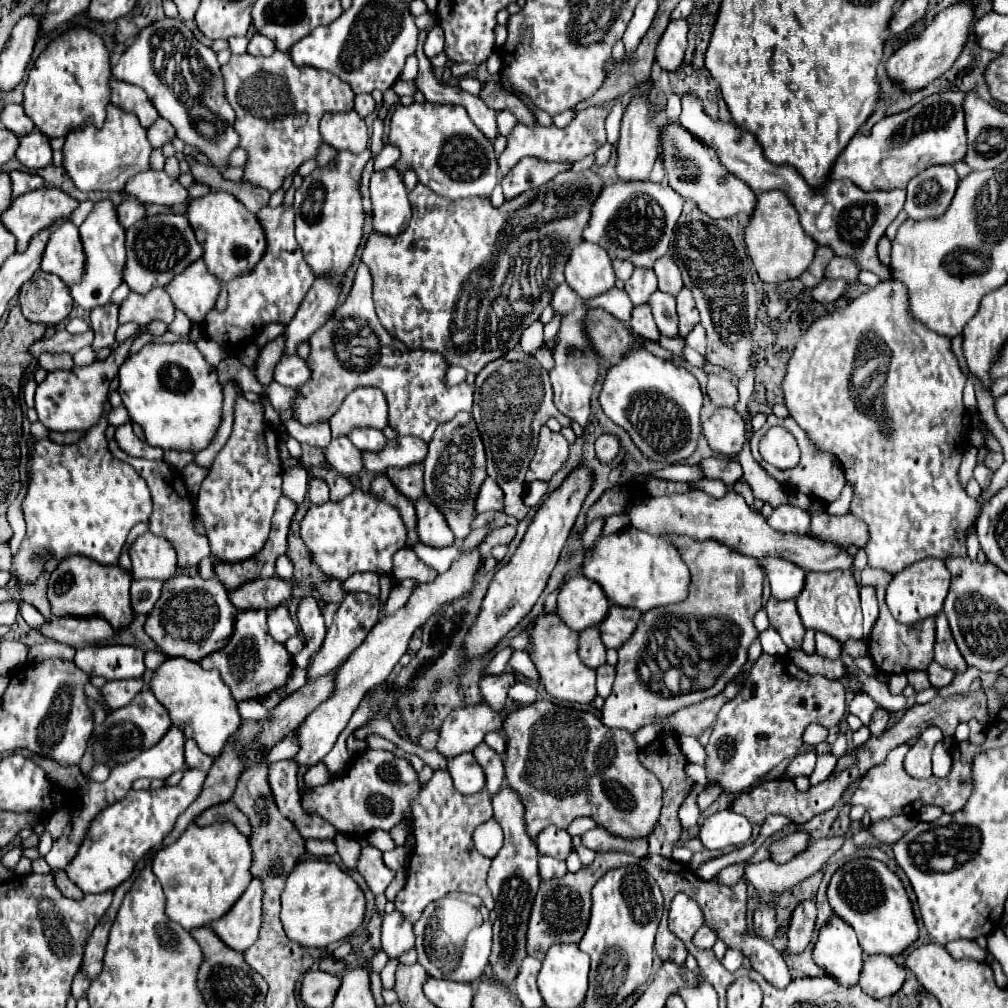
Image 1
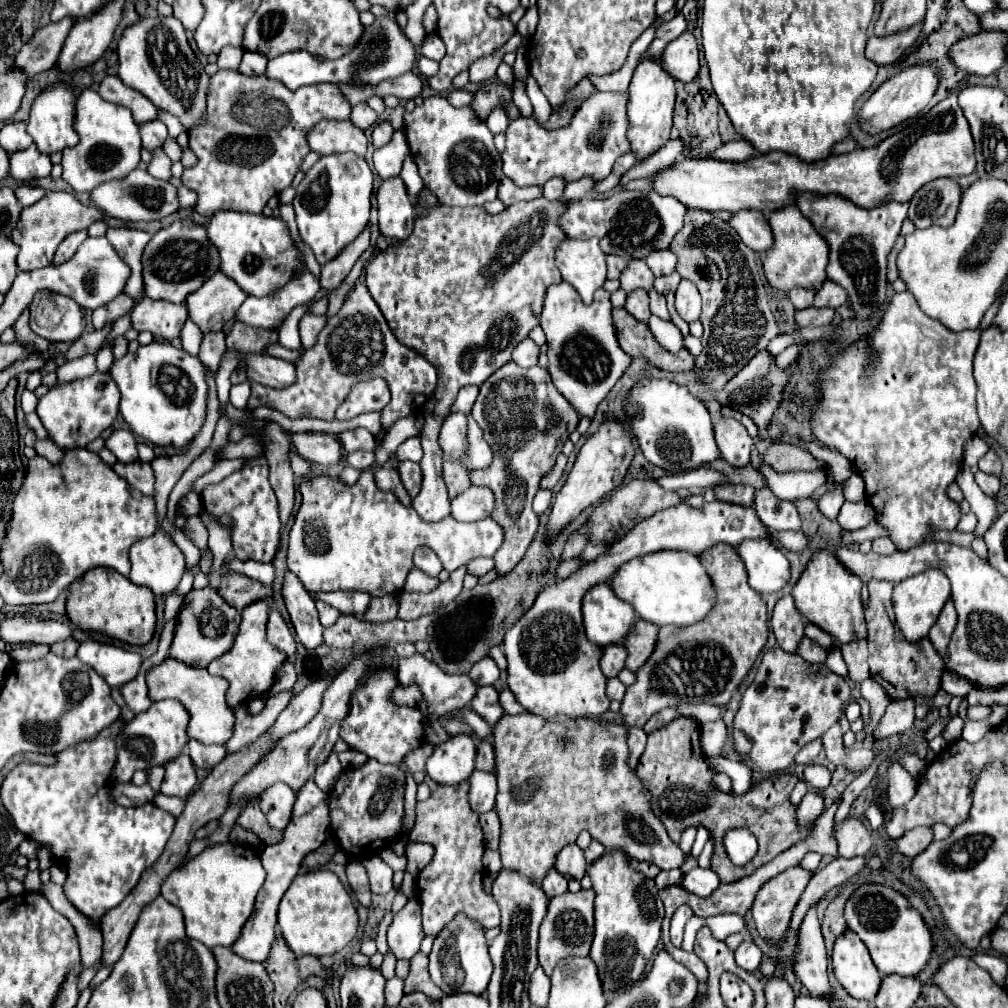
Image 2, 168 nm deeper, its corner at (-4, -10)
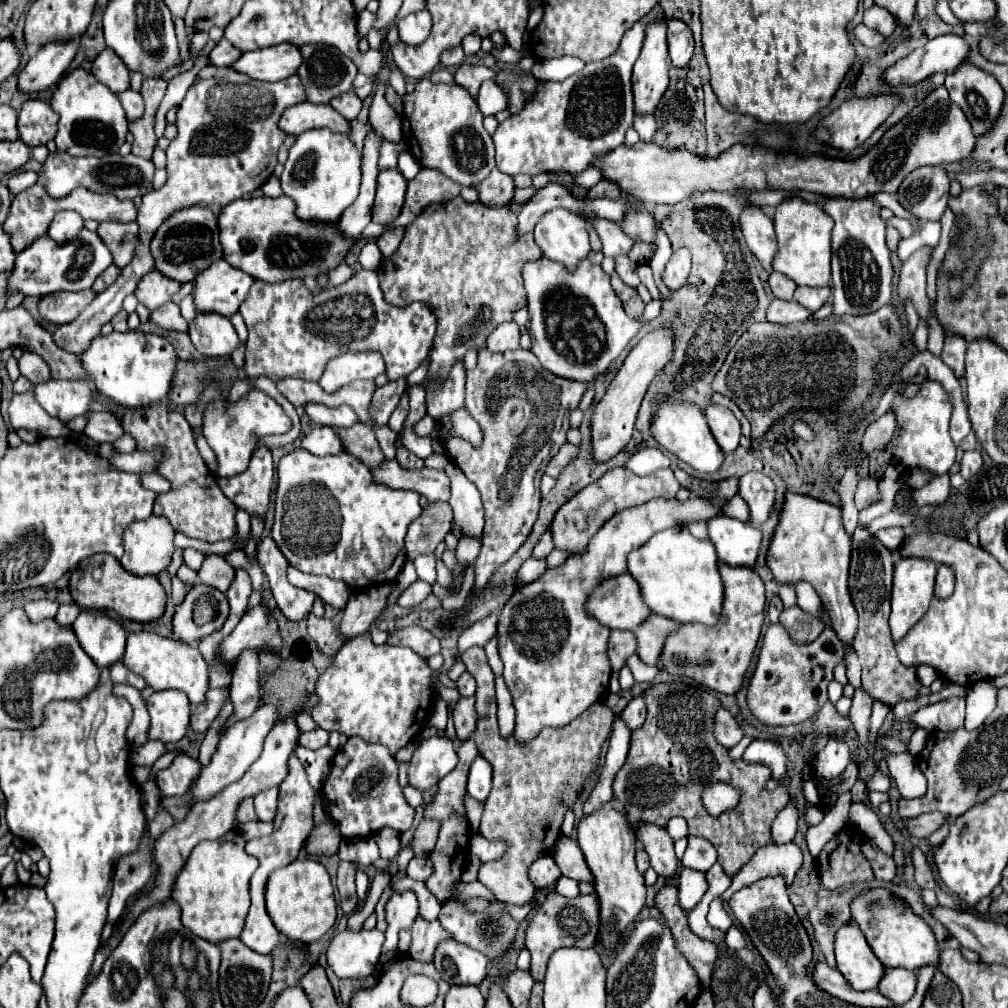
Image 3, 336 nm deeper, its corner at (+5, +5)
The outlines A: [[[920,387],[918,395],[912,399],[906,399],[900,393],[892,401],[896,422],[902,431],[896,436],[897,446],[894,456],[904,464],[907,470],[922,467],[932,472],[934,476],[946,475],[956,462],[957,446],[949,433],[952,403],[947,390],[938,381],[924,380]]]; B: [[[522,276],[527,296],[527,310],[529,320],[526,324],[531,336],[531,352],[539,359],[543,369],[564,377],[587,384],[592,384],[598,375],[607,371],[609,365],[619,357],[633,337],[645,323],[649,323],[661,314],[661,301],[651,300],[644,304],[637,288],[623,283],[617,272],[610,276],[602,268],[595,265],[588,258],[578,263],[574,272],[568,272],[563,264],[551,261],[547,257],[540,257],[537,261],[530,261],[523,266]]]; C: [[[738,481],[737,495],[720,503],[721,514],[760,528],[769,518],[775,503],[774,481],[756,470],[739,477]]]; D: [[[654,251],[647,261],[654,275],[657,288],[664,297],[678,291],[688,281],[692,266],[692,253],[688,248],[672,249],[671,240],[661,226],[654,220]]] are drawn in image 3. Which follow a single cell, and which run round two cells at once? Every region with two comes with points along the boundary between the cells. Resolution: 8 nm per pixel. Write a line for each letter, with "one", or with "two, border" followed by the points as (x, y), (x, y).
A: one
B: two, border (610, 276), (611, 287), (628, 315), (633, 317), (640, 316), (643, 313), (644, 304)
C: two, border (737, 495), (746, 503), (748, 521)
D: two, border (674, 250), (660, 272), (661, 281), (672, 291)

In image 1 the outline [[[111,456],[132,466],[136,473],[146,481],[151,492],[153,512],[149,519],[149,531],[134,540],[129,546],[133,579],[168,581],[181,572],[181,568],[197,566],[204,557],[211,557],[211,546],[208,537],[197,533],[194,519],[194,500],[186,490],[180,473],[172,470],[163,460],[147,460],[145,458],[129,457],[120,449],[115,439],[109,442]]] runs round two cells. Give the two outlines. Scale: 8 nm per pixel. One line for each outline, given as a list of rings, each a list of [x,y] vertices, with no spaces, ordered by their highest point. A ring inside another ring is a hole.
[[[115,439],[109,442],[109,450],[111,456],[132,466],[132,469],[136,470],[136,473],[146,481],[153,501],[153,512],[149,519],[149,532],[168,539],[172,546],[175,546],[179,567],[191,568],[197,566],[204,557],[211,557],[211,546],[208,537],[198,534],[195,529],[194,500],[189,496],[180,473],[172,470],[172,467],[164,462],[164,459],[147,460],[127,456],[117,445]]]
[[[147,531],[136,538],[127,552],[133,579],[168,581],[181,572],[175,546],[152,532]]]

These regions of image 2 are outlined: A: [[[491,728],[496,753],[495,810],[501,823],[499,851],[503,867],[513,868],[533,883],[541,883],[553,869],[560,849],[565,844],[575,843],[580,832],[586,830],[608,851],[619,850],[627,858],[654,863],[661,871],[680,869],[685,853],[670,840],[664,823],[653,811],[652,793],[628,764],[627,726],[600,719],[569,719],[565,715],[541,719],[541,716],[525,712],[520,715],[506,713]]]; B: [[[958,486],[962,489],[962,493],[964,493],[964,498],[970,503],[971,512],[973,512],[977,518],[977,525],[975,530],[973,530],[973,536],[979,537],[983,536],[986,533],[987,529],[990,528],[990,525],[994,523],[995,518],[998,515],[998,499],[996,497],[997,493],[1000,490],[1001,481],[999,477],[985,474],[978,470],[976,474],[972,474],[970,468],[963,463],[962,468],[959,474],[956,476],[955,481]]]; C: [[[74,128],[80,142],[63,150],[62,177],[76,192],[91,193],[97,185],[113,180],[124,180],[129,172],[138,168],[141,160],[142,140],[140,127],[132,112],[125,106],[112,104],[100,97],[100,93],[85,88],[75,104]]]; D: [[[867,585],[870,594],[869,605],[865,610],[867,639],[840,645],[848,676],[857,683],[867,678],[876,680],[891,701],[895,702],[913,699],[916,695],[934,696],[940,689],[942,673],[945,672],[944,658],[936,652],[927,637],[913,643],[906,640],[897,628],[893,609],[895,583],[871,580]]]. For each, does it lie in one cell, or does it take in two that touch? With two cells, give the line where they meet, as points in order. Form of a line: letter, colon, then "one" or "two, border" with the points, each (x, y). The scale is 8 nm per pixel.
A: one
B: two, border (975, 475), (974, 481), (977, 485), (988, 495), (995, 496)
C: one
D: two, border (867, 639), (868, 654), (866, 660), (868, 673), (871, 677)

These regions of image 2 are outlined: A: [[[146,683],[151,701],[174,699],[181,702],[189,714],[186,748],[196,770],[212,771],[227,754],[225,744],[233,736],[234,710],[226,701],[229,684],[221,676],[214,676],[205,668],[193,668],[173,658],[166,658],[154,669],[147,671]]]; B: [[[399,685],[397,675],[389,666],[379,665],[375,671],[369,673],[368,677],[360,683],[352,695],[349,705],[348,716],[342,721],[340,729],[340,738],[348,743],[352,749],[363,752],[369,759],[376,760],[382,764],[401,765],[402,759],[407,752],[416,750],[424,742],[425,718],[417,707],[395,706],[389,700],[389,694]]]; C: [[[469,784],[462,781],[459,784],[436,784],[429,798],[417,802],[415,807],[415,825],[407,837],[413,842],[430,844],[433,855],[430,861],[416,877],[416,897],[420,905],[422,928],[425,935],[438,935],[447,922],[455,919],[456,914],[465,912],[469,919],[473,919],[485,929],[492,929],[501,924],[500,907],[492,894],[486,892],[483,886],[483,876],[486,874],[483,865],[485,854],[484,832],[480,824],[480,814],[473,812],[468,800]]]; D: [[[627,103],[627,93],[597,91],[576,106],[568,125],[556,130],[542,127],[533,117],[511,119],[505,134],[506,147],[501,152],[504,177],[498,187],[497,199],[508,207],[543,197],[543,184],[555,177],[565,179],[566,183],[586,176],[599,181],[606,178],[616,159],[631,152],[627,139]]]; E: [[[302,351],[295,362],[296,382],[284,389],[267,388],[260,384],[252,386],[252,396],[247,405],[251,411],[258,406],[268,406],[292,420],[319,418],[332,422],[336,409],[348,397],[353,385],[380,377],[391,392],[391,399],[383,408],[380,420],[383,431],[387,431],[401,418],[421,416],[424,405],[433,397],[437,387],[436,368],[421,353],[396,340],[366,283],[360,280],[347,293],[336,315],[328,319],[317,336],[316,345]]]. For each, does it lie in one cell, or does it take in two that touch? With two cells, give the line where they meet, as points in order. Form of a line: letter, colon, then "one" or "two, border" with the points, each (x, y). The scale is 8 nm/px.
A: two, border (189, 739), (193, 738), (201, 743), (224, 745)
B: one
C: one
D: two, border (504, 176), (520, 186), (537, 184), (541, 188)
E: one

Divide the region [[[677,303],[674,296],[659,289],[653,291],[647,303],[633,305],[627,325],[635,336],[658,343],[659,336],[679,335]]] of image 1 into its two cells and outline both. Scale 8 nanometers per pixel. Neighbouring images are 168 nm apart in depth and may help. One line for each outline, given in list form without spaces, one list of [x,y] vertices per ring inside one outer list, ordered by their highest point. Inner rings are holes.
[[[657,289],[650,295],[647,304],[662,335],[668,337],[679,335],[677,303],[674,296]]]
[[[647,303],[633,305],[627,325],[629,325],[635,336],[658,343],[661,333],[657,329],[652,311]]]

